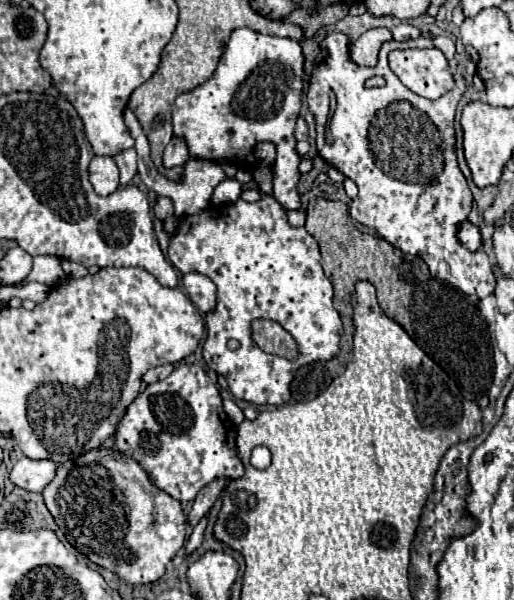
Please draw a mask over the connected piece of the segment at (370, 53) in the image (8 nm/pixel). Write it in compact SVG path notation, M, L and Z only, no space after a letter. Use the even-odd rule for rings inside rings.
M371 28L351 46L351 60L359 66L375 66L377 52L383 42L391 40L391 32L387 28Z

